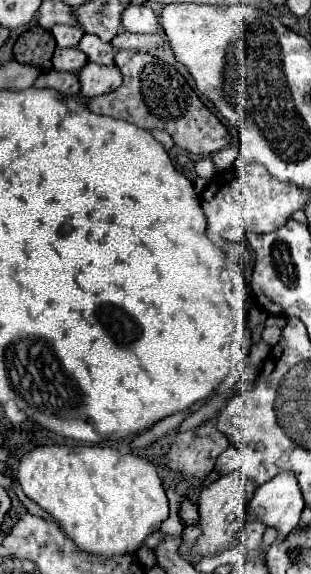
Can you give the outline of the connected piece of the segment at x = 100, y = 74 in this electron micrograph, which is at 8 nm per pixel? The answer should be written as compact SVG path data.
M88 62L80 70L78 78L82 84L82 94L88 98L114 92L122 84L122 72L114 64L112 66L100 66L96 62Z

